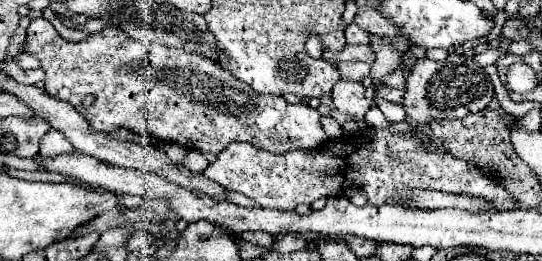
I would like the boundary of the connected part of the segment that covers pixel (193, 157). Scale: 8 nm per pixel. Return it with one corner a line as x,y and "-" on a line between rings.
193,149
193,151
189,151
189,153
183,157
181,165
187,167
187,169
191,169
191,171
203,171
209,163
203,158
203,155
199,151

